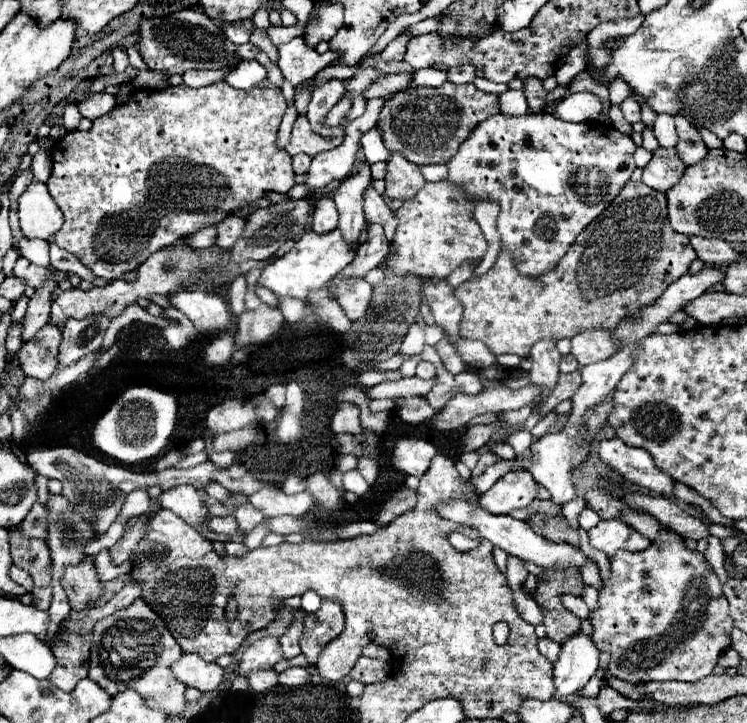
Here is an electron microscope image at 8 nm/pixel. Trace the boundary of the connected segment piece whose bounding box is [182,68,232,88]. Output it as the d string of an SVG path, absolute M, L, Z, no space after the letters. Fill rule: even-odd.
M224 68L224 70L216 70L216 72L206 72L206 70L192 70L192 72L184 72L182 74L182 82L192 86L192 88L200 88L200 86L208 86L212 82L222 80L232 68Z

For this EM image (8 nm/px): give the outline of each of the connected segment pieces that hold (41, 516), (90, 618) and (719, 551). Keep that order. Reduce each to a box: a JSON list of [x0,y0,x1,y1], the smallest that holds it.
[[18,504,48,540],[50,580,140,692],[704,537,728,582]]

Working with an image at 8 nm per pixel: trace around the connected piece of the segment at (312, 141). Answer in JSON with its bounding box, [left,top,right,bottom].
[286,114,342,158]

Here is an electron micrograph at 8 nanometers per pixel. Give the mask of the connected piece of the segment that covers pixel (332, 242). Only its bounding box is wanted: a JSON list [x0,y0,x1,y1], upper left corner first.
[260,230,356,300]

